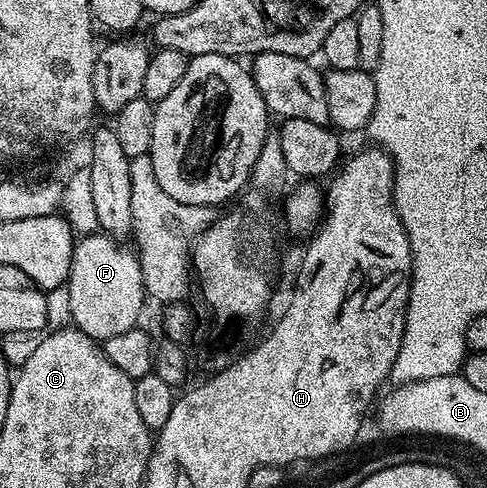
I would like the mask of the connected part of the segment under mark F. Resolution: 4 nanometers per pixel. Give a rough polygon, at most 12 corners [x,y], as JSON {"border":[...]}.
{"border":[[80,237],[65,283],[74,329],[136,329],[145,301],[135,250]]}

